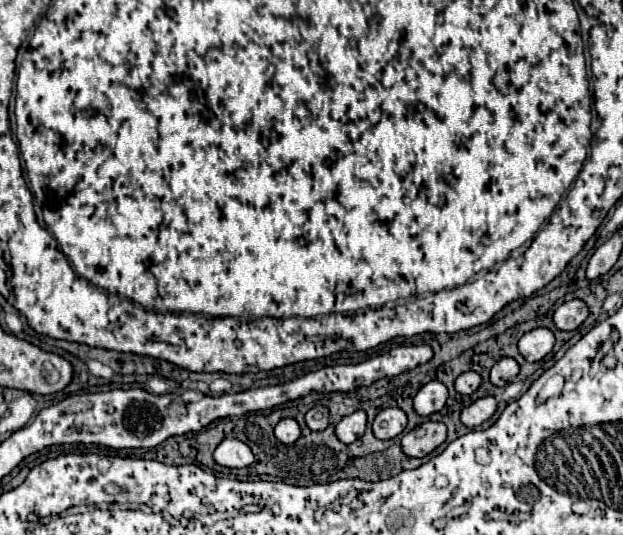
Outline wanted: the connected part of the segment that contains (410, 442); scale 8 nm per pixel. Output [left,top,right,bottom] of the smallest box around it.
[401,420,447,458]

